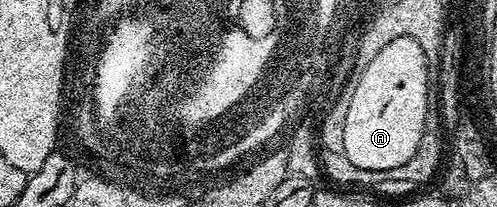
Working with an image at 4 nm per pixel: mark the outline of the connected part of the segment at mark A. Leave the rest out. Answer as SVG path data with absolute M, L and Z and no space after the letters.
M412 37L394 38L370 58L346 110L344 154L363 170L401 168L418 150L428 124L428 60Z

